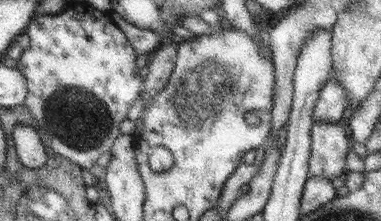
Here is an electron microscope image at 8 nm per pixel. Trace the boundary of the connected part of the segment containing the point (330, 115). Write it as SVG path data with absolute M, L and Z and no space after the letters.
M333 74L333 77L320 89L319 99L313 110L314 120L338 123L342 120L348 105L347 92Z

